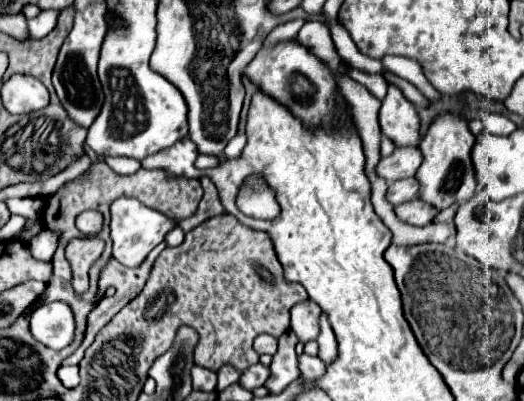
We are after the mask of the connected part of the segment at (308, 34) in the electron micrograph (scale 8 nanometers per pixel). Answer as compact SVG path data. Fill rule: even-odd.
M308 20L302 30L298 32L296 36L302 44L308 44L312 48L312 52L316 52L318 56L326 58L330 64L336 66L338 60L338 54L336 54L336 48L332 44L332 38L330 38L330 30L328 26L324 26L322 22L314 22L314 20Z

